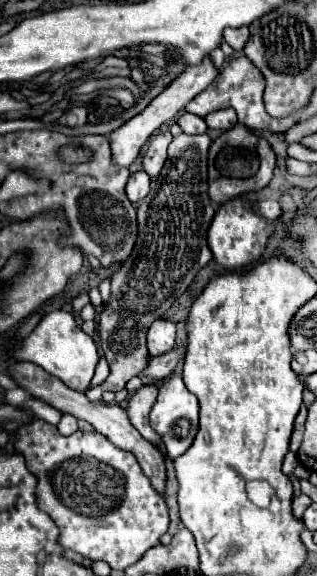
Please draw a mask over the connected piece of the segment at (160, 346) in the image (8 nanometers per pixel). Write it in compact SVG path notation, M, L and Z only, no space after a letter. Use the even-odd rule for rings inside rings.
M156 320L148 330L148 352L150 356L166 354L176 344L176 326L168 320Z

